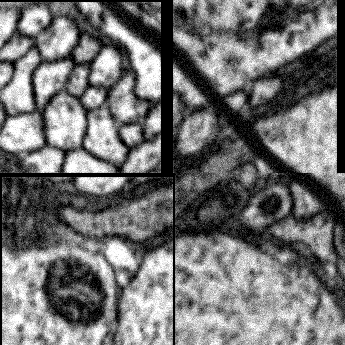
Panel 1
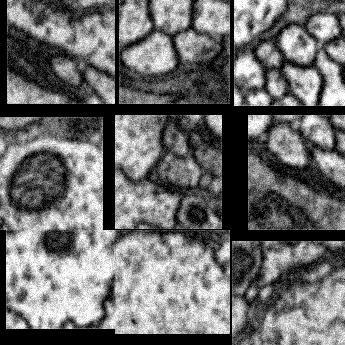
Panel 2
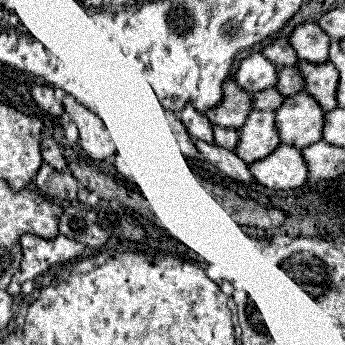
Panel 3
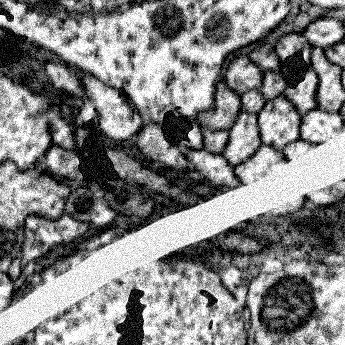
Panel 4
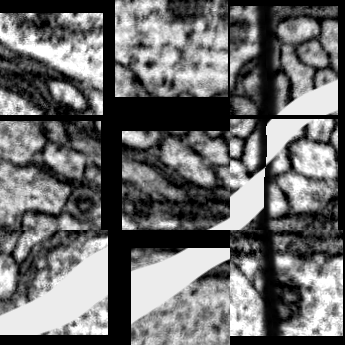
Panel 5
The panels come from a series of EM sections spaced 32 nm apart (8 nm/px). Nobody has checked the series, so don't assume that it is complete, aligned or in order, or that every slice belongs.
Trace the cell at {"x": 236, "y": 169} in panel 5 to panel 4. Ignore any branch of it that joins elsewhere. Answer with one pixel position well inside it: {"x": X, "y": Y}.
{"x": 215, "y": 168}

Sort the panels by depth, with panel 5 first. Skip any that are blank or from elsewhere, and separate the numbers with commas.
5, 4, 3, 2, 1

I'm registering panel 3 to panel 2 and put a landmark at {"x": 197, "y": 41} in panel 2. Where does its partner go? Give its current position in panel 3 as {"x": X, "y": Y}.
{"x": 324, "y": 153}

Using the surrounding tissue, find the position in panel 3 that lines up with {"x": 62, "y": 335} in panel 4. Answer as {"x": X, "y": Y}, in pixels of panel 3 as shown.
{"x": 50, "y": 327}

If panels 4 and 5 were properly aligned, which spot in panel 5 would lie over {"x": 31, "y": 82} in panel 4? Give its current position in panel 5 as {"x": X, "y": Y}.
{"x": 30, "y": 95}

